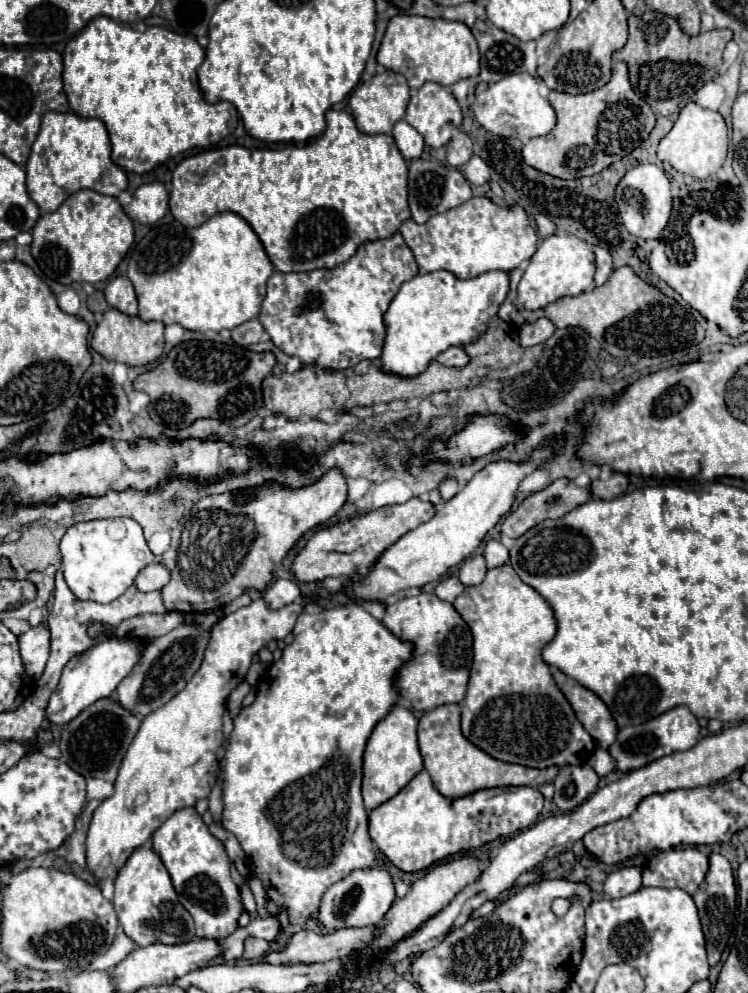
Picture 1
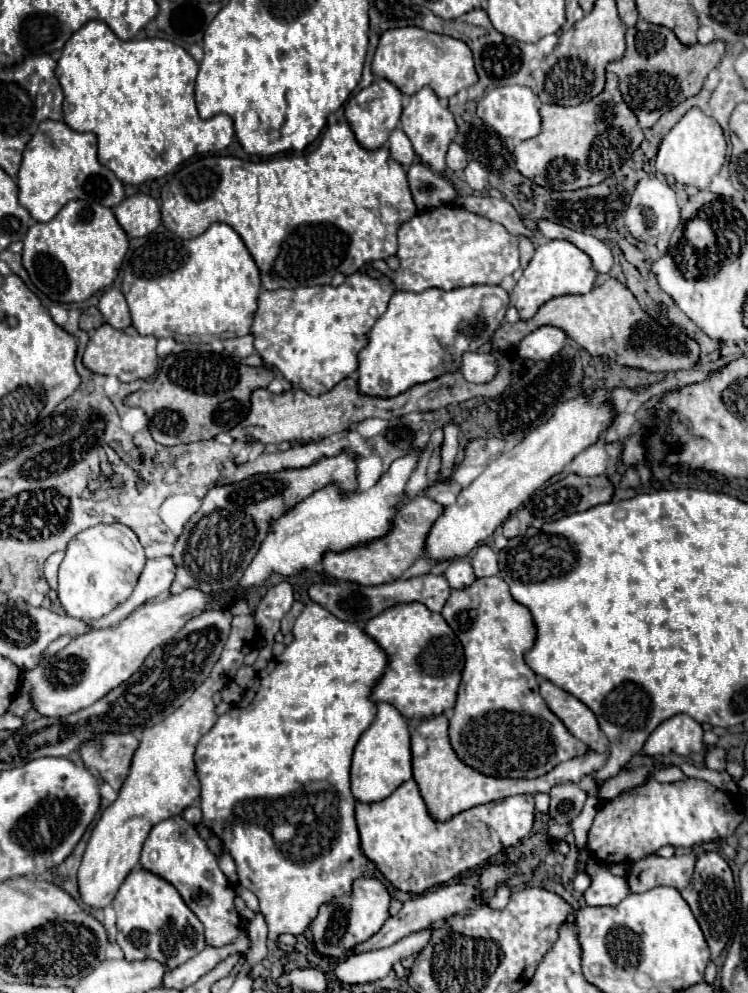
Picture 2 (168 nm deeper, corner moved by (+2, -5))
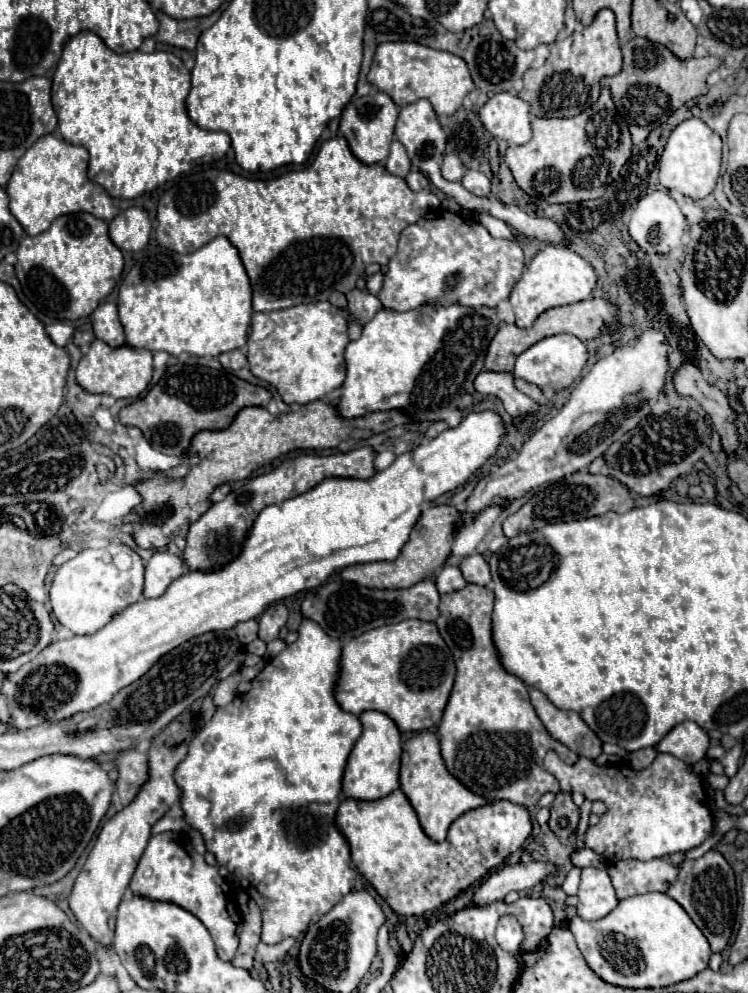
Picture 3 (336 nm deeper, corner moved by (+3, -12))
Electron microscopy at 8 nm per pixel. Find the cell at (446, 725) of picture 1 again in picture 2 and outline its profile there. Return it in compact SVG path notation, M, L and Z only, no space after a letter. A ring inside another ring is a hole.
M446 716L428 718L428 720L420 722L420 726L412 732L412 774L414 774L414 780L420 788L420 794L422 794L424 802L428 806L430 816L436 822L446 822L452 816L456 816L456 814L460 814L468 808L488 804L488 802L494 802L494 800L502 800L506 796L550 792L550 788L556 786L556 784L578 782L586 774L592 776L604 764L606 764L606 754L598 754L594 750L588 750L584 756L578 756L574 760L566 760L566 762L558 764L554 770L550 770L548 774L544 774L536 780L490 778L490 776L484 776L484 774L468 768L466 764L462 764L458 760L458 756L454 754L454 750L450 746L450 740L448 740L448 720L446 720Z

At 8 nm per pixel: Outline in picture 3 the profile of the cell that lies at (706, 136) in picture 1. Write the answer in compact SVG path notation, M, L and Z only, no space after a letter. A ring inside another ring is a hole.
M697 117L679 123L671 131L667 145L663 149L659 161L659 183L667 189L681 191L691 199L703 199L715 189L719 171L721 171L721 137Z

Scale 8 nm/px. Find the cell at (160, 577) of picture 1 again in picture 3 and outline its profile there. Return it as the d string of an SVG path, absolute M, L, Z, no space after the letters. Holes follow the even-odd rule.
M153 553L145 563L145 589L143 597L161 597L167 587L185 573L185 563L181 557L169 553Z

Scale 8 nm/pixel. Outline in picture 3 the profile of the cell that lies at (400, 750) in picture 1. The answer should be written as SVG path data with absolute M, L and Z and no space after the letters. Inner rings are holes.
M363 711L359 715L363 723L363 733L357 739L347 767L343 775L343 797L357 799L357 801L375 801L383 799L395 789L401 787L399 783L399 767L401 767L401 733L395 721L381 713L381 711Z

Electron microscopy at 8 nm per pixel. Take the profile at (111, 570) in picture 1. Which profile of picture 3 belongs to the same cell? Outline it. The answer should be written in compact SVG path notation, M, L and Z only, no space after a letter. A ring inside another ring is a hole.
M109 543L99 549L83 549L77 557L63 563L51 585L51 609L61 625L75 635L91 635L105 627L113 617L143 597L143 561L127 545Z

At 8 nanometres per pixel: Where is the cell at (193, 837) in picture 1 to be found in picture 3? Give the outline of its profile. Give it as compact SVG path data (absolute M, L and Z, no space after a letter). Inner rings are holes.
M157 833L149 839L143 857L137 865L137 871L131 879L131 891L141 897L149 897L155 901L171 901L189 913L193 913L211 933L217 955L223 961L231 961L237 943L239 943L239 927L241 917L237 913L237 901L229 887L229 883L217 873L217 867L205 863L203 855L199 855L181 833Z

